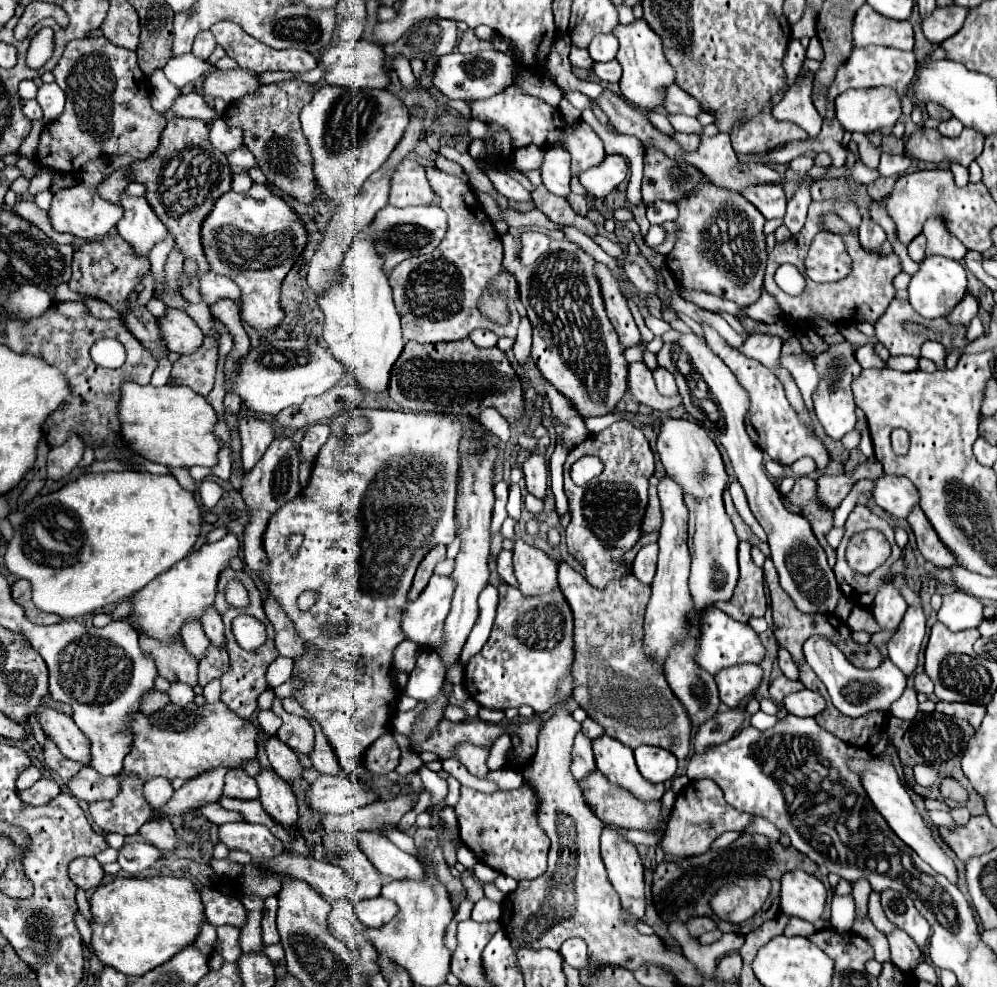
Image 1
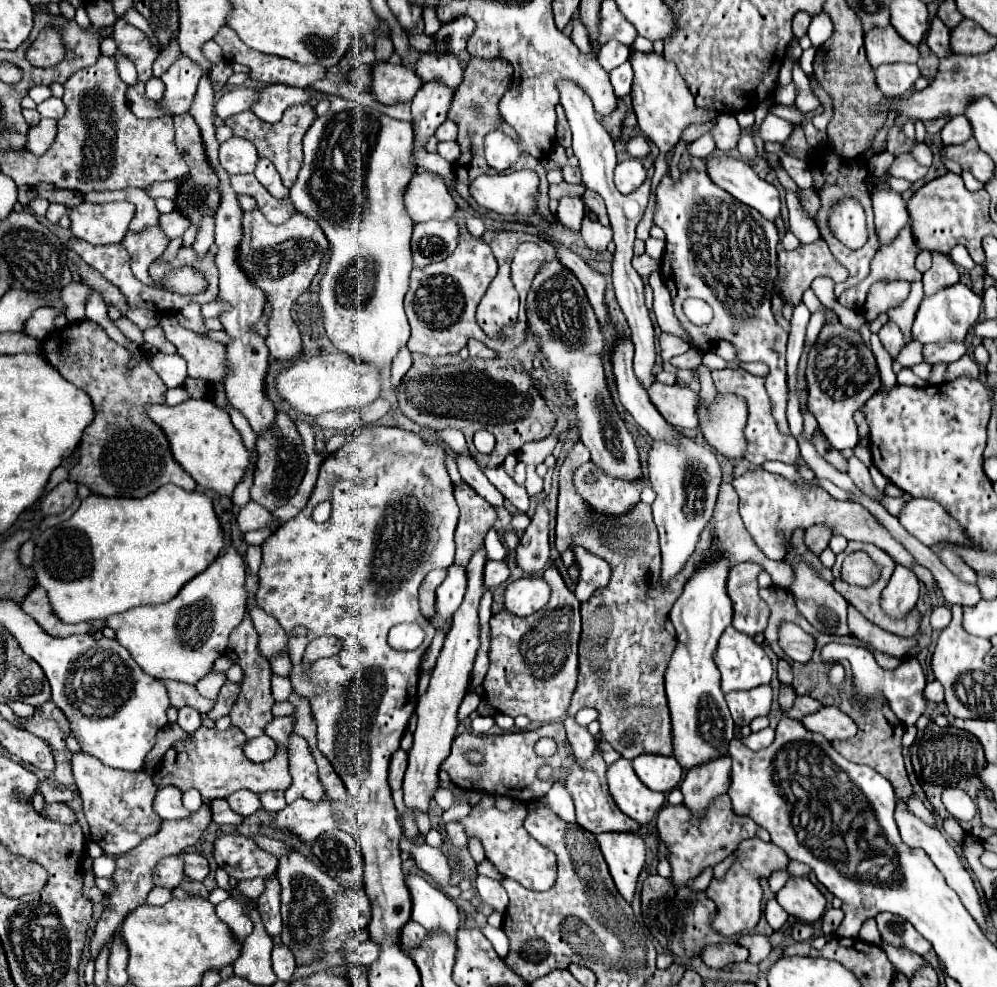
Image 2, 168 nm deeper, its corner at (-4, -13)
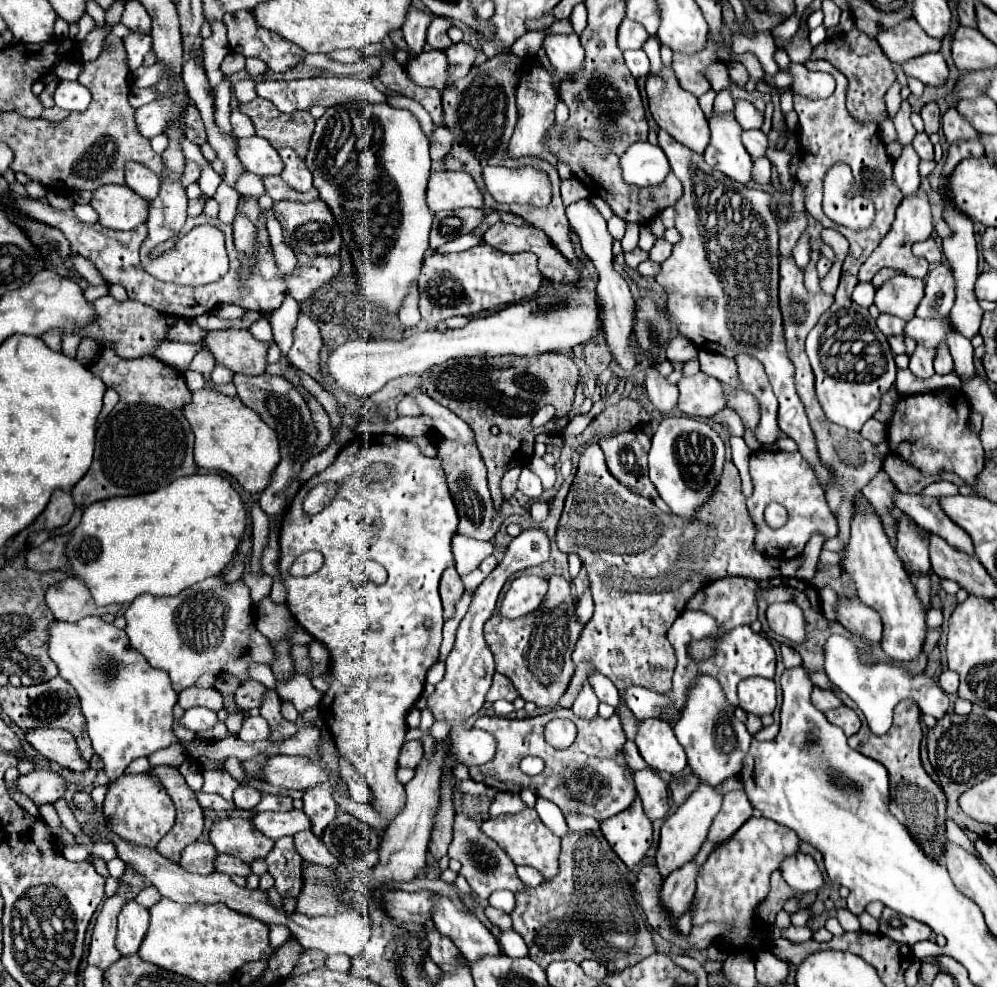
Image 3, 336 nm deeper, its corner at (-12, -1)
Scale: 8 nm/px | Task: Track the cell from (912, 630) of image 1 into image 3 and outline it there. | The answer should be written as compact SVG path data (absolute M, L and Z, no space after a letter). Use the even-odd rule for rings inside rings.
M830 635L824 645L824 669L828 679L844 691L864 713L870 729L874 735L884 735L892 725L892 709L904 699L910 699L918 705L924 715L932 715L940 719L950 711L950 699L942 689L932 689L936 683L926 673L910 673L904 667L884 663L884 661L862 661L858 655L858 647L852 643L850 637L844 635Z

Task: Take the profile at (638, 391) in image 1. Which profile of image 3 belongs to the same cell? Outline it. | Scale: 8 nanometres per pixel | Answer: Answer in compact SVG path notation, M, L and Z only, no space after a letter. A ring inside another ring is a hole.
M702 371L692 377L682 377L678 381L678 389L680 389L678 409L684 415L712 417L718 411L722 411L722 407L726 407L720 381Z

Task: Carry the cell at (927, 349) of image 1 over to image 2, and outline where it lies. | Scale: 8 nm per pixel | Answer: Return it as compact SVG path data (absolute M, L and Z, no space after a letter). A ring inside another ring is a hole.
M912 341L910 345L906 345L906 347L898 353L898 357L894 357L894 361L900 363L902 367L912 367L912 365L916 365L916 363L922 363L922 345L916 343L916 341Z

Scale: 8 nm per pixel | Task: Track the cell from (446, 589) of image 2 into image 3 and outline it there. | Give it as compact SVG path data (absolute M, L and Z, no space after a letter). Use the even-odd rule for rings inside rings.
M454 535L452 539L452 553L456 559L456 571L460 575L474 571L492 551L494 545L490 541L476 541L464 535Z

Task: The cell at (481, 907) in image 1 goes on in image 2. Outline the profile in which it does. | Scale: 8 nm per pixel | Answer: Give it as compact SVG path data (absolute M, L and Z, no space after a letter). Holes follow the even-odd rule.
M486 925L486 927L482 929L482 933L488 937L488 941L492 943L494 951L504 959L504 957L508 955L508 937L506 937L506 933L504 933L502 929L494 929L494 927L490 927L490 925Z

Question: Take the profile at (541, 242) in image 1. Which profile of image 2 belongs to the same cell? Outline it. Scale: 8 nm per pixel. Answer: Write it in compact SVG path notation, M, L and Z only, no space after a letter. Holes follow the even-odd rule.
M462 225L462 237L460 245L456 251L440 261L440 263L430 263L426 267L416 267L410 277L410 289L404 299L406 315L410 321L410 339L408 339L408 349L410 351L420 351L426 355L446 355L446 353L458 353L462 347L466 347L466 341L470 337L486 343L490 349L504 353L512 351L516 345L521 345L525 341L526 329L528 328L526 316L526 298L530 283L544 261L544 251L536 243L522 243L514 255L514 287L518 292L520 310L518 323L508 331L506 337L488 337L482 333L482 329L476 323L476 307L480 303L480 297L486 293L490 281L496 277L498 265L492 255L492 249L482 243L482 239L474 239L468 235L466 227Z

